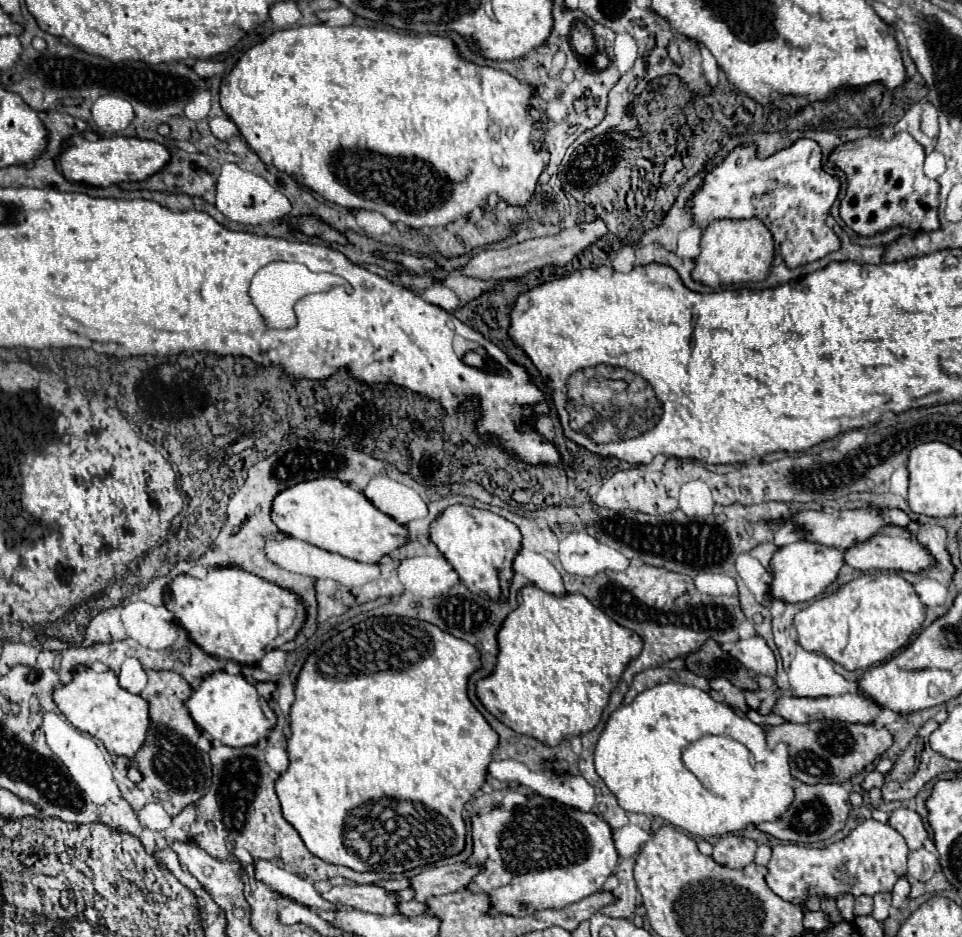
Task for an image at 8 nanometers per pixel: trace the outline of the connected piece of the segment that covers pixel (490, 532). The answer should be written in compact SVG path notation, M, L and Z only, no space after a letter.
M466 504L448 506L430 524L430 540L436 544L436 548L444 554L444 558L456 570L464 586L472 592L486 594L494 600L500 596L498 568L508 566L508 572L510 572L512 560L520 550L520 538L522 536L518 528L506 518L488 510L466 506Z

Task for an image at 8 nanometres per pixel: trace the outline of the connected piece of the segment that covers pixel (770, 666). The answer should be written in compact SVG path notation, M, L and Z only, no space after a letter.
M754 636L748 640L738 640L730 650L730 656L744 664L754 674L768 674L774 678L776 674L776 660L764 638Z

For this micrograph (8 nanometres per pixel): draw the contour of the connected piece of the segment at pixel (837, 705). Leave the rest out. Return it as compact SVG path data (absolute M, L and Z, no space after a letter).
M842 694L842 696L820 696L820 698L798 698L798 696L778 696L772 714L782 716L786 722L812 722L812 720L842 720L870 724L878 716L880 708L872 704L862 694Z

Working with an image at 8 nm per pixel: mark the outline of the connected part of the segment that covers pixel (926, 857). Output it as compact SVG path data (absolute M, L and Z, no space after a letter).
M926 848L914 850L908 854L908 876L926 882L934 876L934 870L938 866L938 860L934 854L930 854Z

